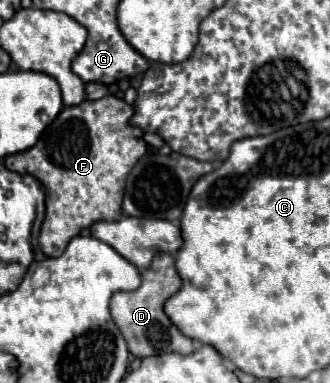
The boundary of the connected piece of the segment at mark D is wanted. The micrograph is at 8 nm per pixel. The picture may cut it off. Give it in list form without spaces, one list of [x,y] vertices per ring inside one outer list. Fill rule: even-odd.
[[[157,253],[153,257],[153,263],[149,269],[143,271],[141,275],[141,287],[129,293],[115,293],[111,297],[111,315],[117,327],[121,329],[129,351],[135,357],[149,357],[149,355],[159,355],[159,353],[181,353],[189,355],[193,353],[193,341],[185,337],[165,315],[163,305],[165,301],[175,295],[181,289],[181,277],[175,271],[175,259],[169,253]]]

